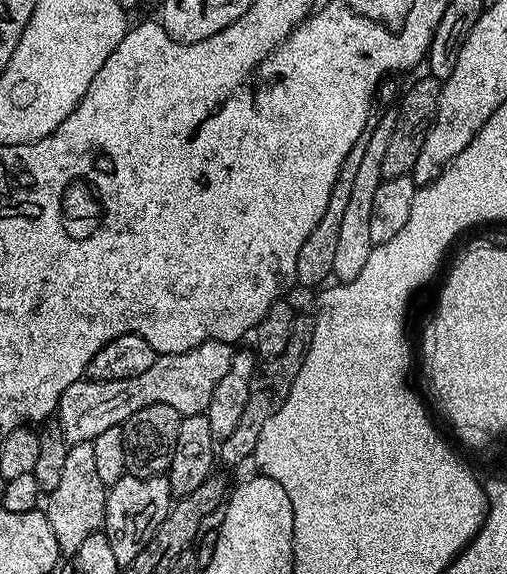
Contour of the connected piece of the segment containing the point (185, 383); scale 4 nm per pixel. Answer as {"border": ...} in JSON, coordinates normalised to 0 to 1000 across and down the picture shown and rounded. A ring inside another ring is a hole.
{"border":[[[416,591],[367,615],[310,622],[304,636],[296,636],[288,650],[272,650],[272,657],[249,657],[241,664],[185,664],[168,657],[146,664],[146,671],[138,671],[138,678],[130,678],[118,693],[118,753],[138,775],[179,772],[193,761],[193,754],[237,744],[250,730],[264,726],[272,713],[288,713],[288,706],[306,702],[335,706],[335,713],[359,726],[400,723],[414,706],[414,692],[422,692],[430,664],[438,664],[446,643],[454,643],[460,617],[460,599]]]}

